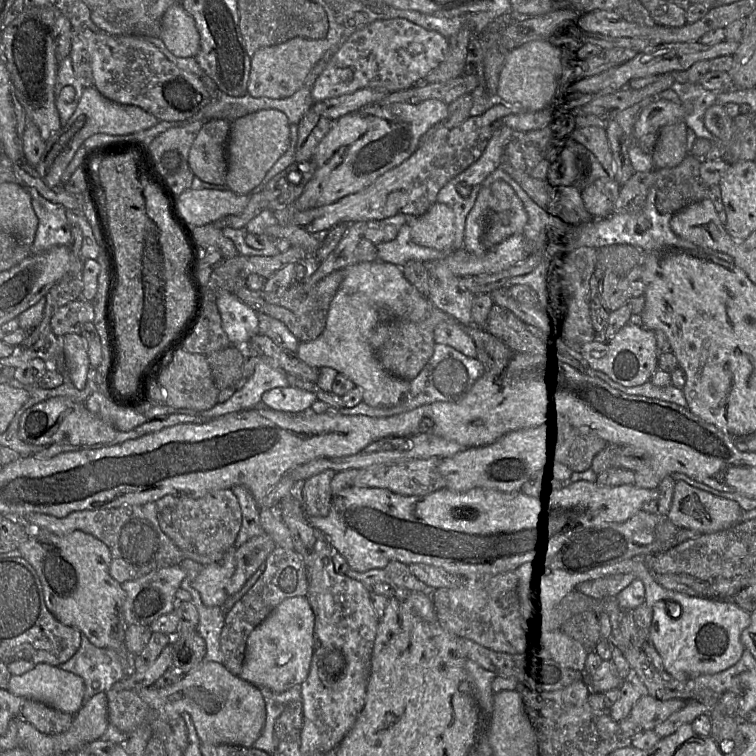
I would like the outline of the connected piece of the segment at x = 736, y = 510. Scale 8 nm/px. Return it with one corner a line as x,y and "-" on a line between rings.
677,481
674,485
671,509
667,516
680,529
688,529
696,534
710,534
729,529
742,522
742,513
740,505
733,500
717,497
684,481

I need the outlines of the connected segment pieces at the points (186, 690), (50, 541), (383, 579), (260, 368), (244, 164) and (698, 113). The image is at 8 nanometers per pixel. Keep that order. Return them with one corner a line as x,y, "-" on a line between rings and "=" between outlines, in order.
204,660
177,683
167,688
144,687
139,689
137,694
159,714
178,717
188,713
192,718
200,741
204,744
252,747
265,725
266,708
260,689
240,679
239,676
231,674
223,664
218,662
=
37,529
18,549
35,569
42,584
45,604
56,619
81,631
95,646
115,651
126,675
134,673
136,655
127,649
119,634
126,593
122,584
110,576
112,558
108,546
80,530
59,536
=
392,561
383,568
367,571
356,571
350,568
346,576
360,581
369,589
377,583
390,584
395,590
394,596
403,599
404,602
405,594
410,591
418,591
431,596
435,590
417,579
411,573
408,564
400,561
=
262,355
246,384
224,403
217,403
207,410
174,408
166,404
157,404
144,415
148,419
164,414
189,414
200,418
214,418
240,410
264,407
261,398
265,392
273,388
287,386
289,386
289,383
286,373
273,360
=
265,109
240,117
231,123
227,142
226,185
239,194
251,194
268,171
287,151
291,141
291,123
280,110
=
675,81
672,88
688,111
684,118
687,127
695,132
697,138
705,138
714,143
715,136
704,124
704,114
710,106
717,103
716,92
704,89
700,83

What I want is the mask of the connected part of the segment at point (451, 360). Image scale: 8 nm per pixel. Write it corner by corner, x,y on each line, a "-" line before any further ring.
436,344
432,356
420,373
414,379
408,381
409,389
407,393
395,406
389,408
375,408
361,402
352,408
334,408
329,406
326,412
346,415
366,415
370,417
389,417
434,402
456,402
466,395
475,381
481,377
484,372
482,364
475,357
468,357
451,346

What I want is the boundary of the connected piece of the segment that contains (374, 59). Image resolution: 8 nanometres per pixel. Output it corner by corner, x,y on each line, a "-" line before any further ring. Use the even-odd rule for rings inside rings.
404,18
376,20
354,32
331,58
312,88
314,102
363,88
393,92
416,86
446,58
449,40

